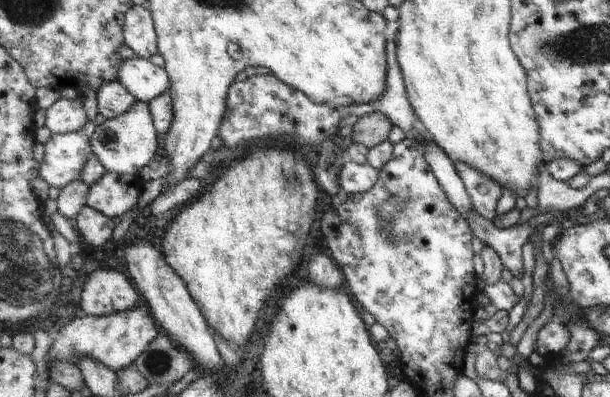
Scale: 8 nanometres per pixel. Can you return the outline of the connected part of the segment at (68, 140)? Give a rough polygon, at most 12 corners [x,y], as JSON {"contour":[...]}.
{"contour":[[83,131],[51,134],[39,176],[61,190],[94,153]]}

